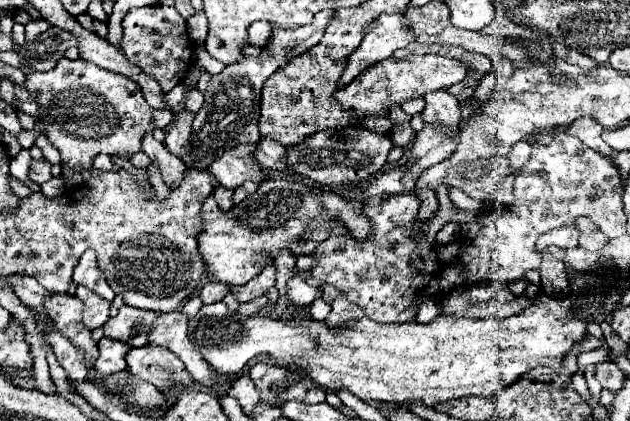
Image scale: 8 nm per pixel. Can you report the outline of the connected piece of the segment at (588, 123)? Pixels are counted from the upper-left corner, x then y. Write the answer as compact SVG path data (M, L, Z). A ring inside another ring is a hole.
M580 117L580 119L576 119L574 123L572 123L572 127L568 129L568 133L570 135L574 135L574 137L578 137L584 145L588 145L590 149L594 149L594 151L598 151L598 153L602 153L602 155L606 155L606 157L612 157L612 153L614 151L610 151L610 147L602 141L602 131L604 131L604 127L594 119L594 117Z

